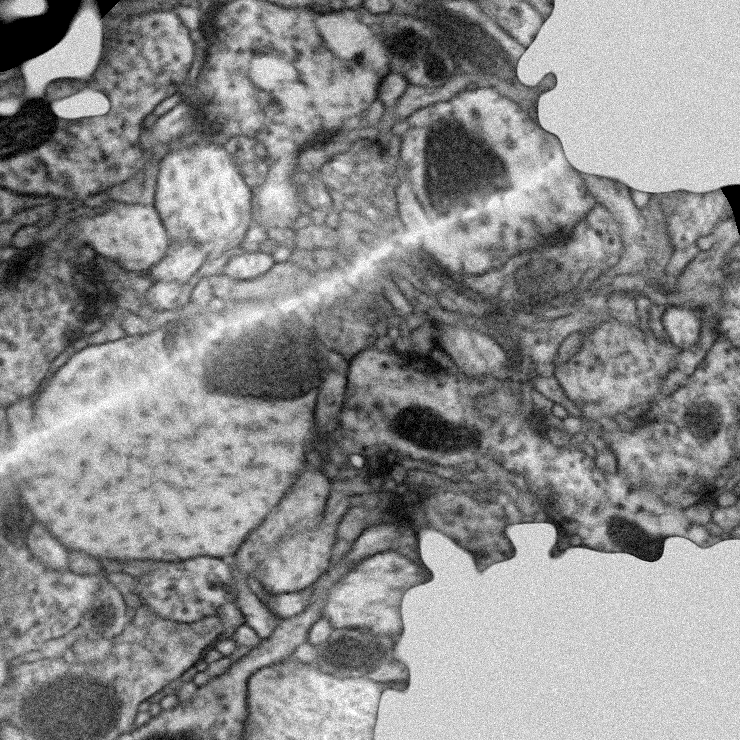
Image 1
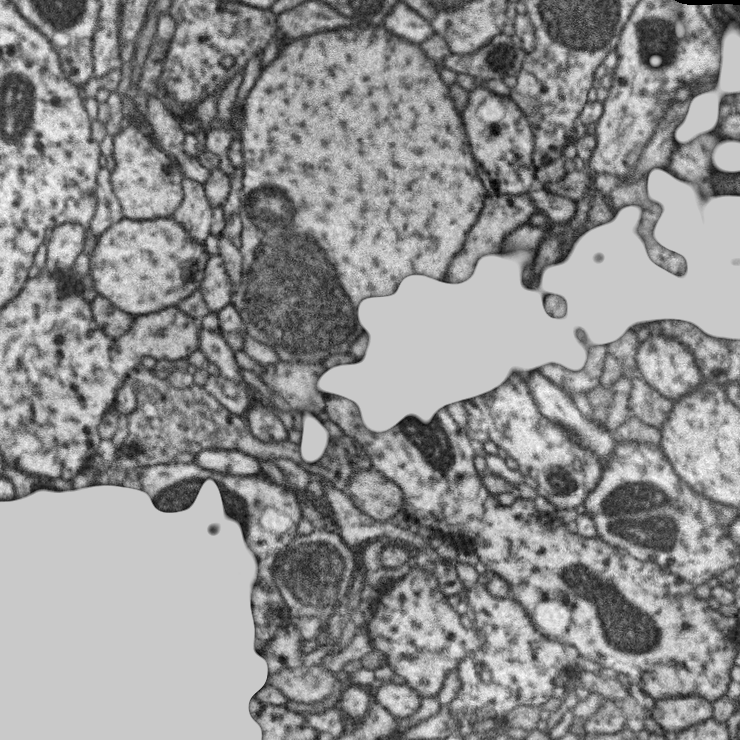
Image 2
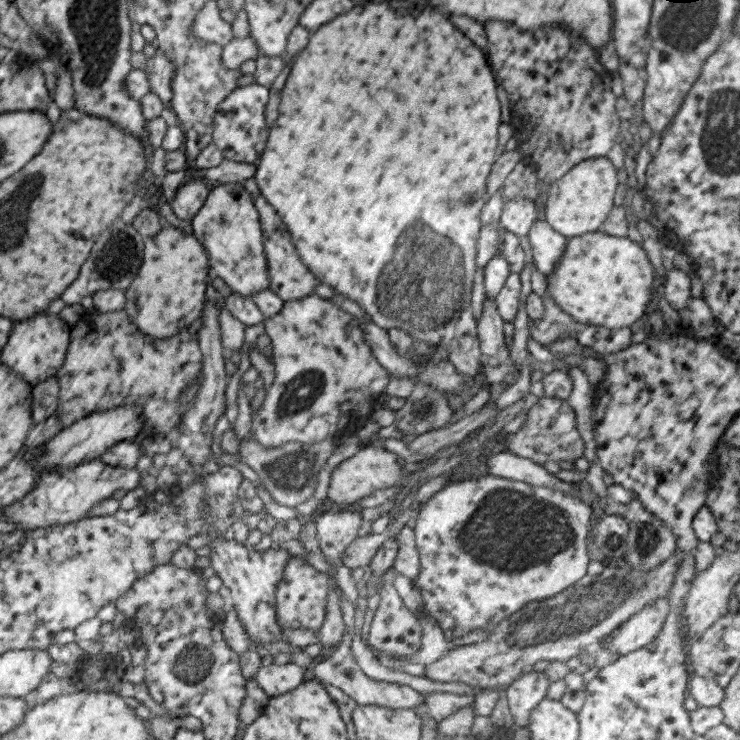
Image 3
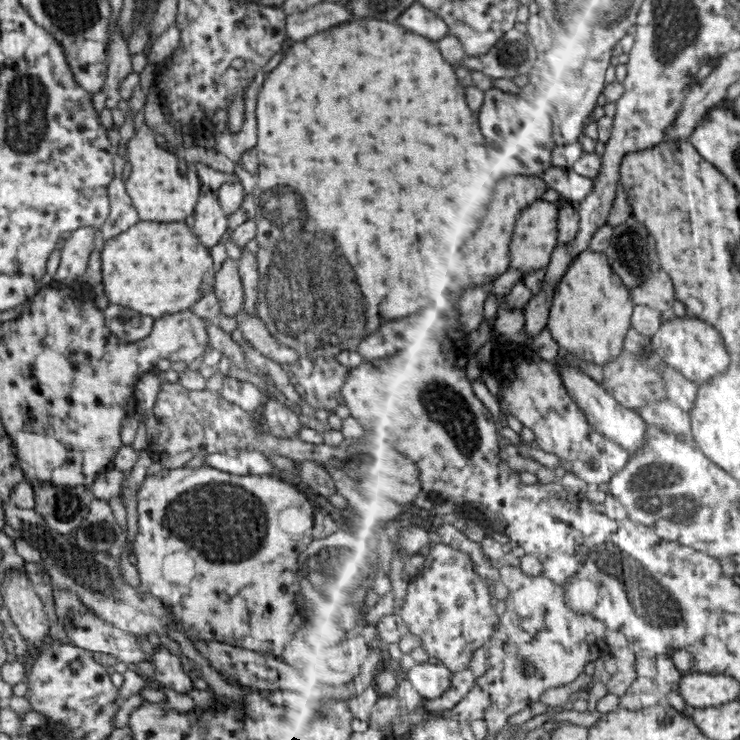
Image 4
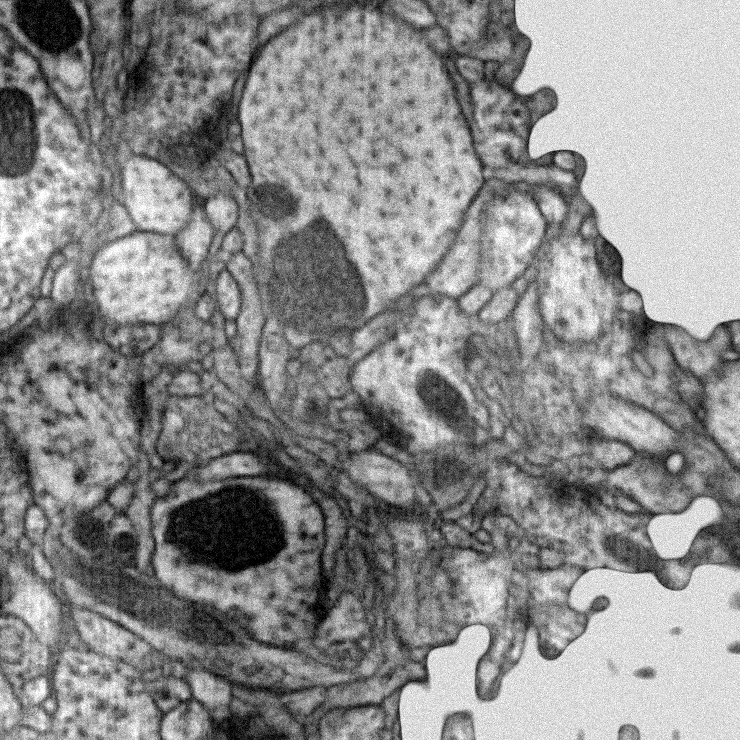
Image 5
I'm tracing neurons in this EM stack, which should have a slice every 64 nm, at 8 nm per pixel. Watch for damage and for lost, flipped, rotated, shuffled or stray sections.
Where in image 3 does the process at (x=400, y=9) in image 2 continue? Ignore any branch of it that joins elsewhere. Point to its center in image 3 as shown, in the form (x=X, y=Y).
(x=322, y=10)

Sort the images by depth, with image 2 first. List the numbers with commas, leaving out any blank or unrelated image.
2, 4, 1, 5, 3

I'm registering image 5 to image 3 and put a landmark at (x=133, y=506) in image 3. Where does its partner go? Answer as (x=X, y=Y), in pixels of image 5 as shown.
(x=606, y=506)

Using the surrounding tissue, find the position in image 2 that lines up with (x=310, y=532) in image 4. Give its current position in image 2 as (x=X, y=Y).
(x=291, y=532)

